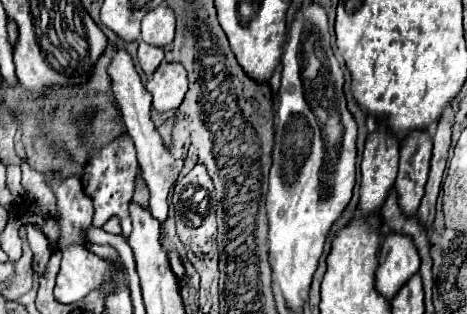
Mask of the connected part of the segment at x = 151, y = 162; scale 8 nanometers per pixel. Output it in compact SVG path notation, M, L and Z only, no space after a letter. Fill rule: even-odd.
M122 48L116 50L114 58L112 58L112 64L108 66L108 76L112 80L112 92L116 96L116 102L120 106L120 112L122 112L122 118L124 118L124 124L126 124L126 130L128 134L134 138L134 146L136 146L136 158L138 158L138 168L140 168L140 176L144 178L146 186L148 186L148 192L150 192L150 214L160 222L164 224L164 220L168 218L168 192L172 188L172 184L176 182L184 162L182 160L176 160L172 158L170 150L164 146L164 140L162 136L158 134L154 122L150 120L150 106L152 106L152 96L150 92L144 88L136 68L134 68L134 62L130 58L130 54Z

